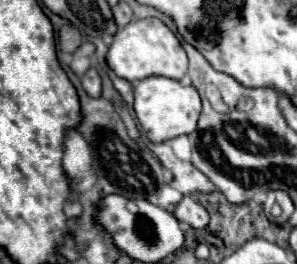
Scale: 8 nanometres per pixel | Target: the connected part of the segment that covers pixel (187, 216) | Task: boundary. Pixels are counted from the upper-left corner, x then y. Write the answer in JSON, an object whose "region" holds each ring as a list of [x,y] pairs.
{"region":[[[185,195],[181,199],[181,203],[175,209],[175,217],[181,223],[187,223],[193,229],[203,229],[203,227],[209,225],[209,213],[207,213],[207,209],[197,199],[193,199],[191,195]]]}

